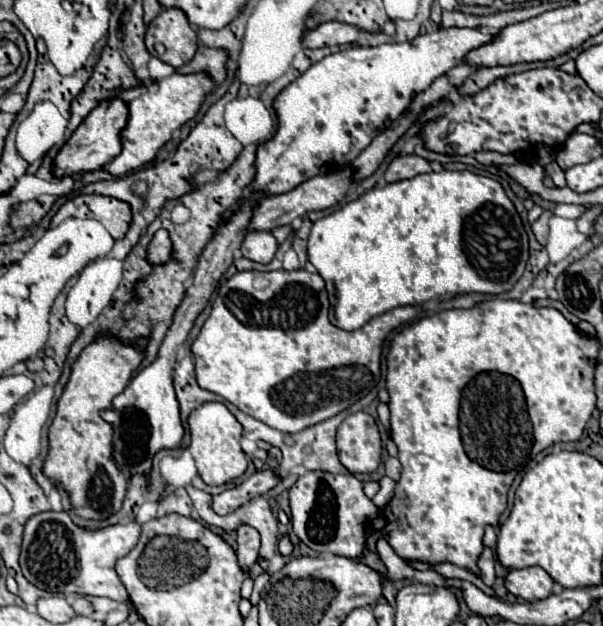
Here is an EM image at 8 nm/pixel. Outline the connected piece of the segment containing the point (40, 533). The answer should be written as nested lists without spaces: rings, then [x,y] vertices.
[[[42,512],[32,516],[24,528],[20,568],[28,582],[52,594],[90,594],[106,596],[116,602],[128,600],[128,594],[114,570],[114,562],[126,556],[140,538],[136,522],[116,524],[102,530],[82,530],[72,524],[66,512]]]

